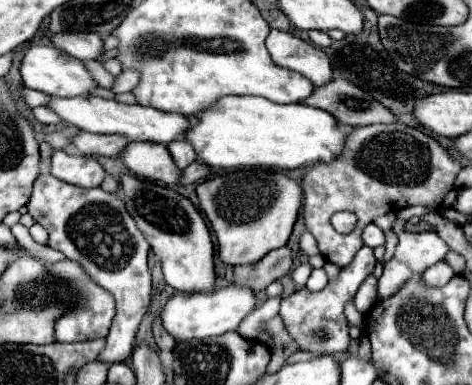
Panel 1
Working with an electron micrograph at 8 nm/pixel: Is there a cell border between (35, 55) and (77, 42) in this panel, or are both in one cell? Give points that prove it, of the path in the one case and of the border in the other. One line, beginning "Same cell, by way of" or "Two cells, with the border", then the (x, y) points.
Two cells, with the border (49, 42), (52, 46), (58, 47), (61, 51), (67, 53), (67, 55), (76, 57), (84, 62)

